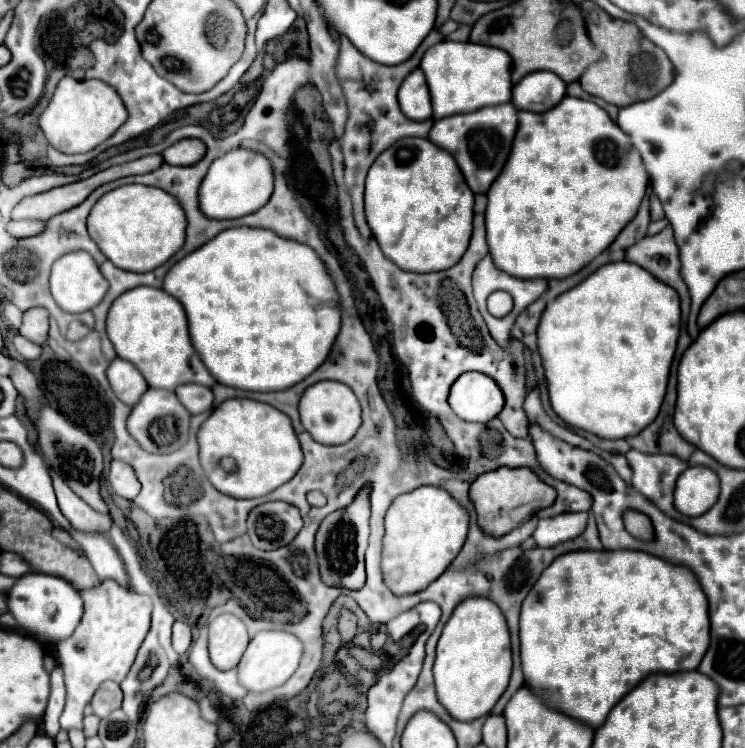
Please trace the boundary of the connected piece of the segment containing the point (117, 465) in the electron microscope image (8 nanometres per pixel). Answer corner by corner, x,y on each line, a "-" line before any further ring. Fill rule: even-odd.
119,460
111,462
109,484
115,490
115,494
119,494
119,496
123,496
127,500
133,500
141,490
141,484
139,484
133,468
129,464
125,464
125,462
119,462

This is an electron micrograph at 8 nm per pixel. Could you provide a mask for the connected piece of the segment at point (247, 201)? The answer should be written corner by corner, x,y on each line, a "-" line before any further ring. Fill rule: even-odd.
235,148
225,156
217,158
209,166
203,184
199,186
199,210
211,220
239,218
259,210
269,200
271,192
273,192
273,170
269,160
257,152

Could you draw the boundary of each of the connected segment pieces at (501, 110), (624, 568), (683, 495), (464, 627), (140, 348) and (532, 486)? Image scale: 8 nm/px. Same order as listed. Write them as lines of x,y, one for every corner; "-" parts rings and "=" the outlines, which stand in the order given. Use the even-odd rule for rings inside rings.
507,102
501,106
489,106
477,112
455,114
443,120
435,120
429,132
429,140
435,146
451,152
455,160
463,164
463,176
473,192
487,192
509,156
515,130
517,130
517,110
511,102
=
579,550
579,552
567,552
561,554
543,570
527,598
521,606
519,616
519,640
521,640
521,670
525,676
525,686
533,688
533,692
551,708
583,722
585,726
599,728
603,720
607,718
609,710
629,692
633,690
643,678
647,678
653,672
689,672
697,670
707,646
709,646
709,616
707,616
707,598
703,590
699,590
697,578
683,566
671,566
655,556
649,556
645,552
635,550
=
703,466
687,468
675,484
675,508
683,516
701,516
719,496
719,478
=
487,598
463,600
449,622
435,650
435,690
437,700
459,722
473,722
487,716
505,692
511,676
511,640
501,610
=
139,286
131,292
123,292
109,308
107,336
117,356
135,364
149,388
175,390
179,384
203,384
211,388
215,384
215,378
207,372
189,342
183,306
159,288
=
499,468
495,472
481,474
469,488
469,498
477,512
477,524
487,536
493,538
505,536
541,508
551,506
555,496
555,488
541,482
529,468

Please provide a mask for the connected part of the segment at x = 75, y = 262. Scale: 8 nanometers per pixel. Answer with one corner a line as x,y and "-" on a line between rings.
69,252
53,264
49,286
51,286
51,294
53,294
53,300
57,302
57,306
65,312
77,314
77,312
85,312
85,310
91,310
93,306
97,306
103,300
109,284
101,276
99,266
87,252

